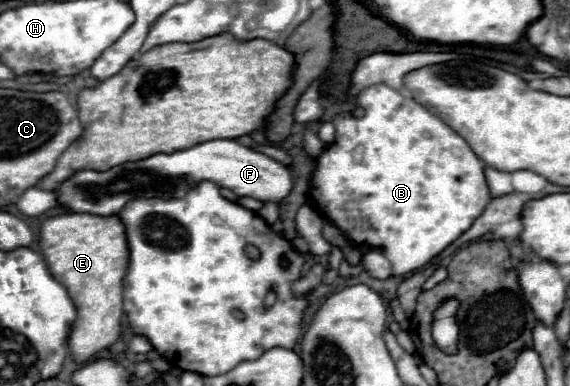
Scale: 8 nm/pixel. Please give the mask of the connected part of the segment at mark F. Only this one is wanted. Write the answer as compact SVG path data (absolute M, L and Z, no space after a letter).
M210 140L210 142L202 142L196 144L192 148L186 150L178 150L172 154L154 154L146 160L138 160L138 162L126 162L120 166L114 166L108 172L94 172L94 170L86 170L86 172L78 172L72 178L68 178L66 182L60 184L60 188L56 190L62 206L70 212L86 212L86 214L94 214L94 216L110 216L116 214L118 210L124 208L126 202L134 200L134 198L182 198L190 188L194 188L196 184L200 184L202 180L210 180L222 188L232 190L236 196L250 196L262 202L280 202L284 196L288 196L288 192L292 190L292 176L290 170L286 166L282 166L280 162L276 162L274 158L268 158L260 152L252 152L246 146L240 146L236 140Z

